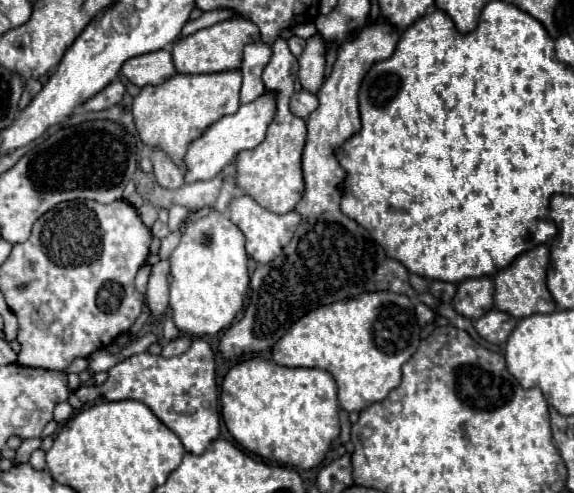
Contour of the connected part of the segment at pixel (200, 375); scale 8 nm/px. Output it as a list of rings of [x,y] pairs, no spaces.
[[[195,339],[189,351],[169,359],[151,355],[149,351],[131,355],[107,371],[107,381],[103,385],[81,385],[75,394],[84,404],[93,403],[100,397],[107,401],[137,399],[145,403],[181,439],[183,447],[195,455],[201,455],[219,435],[215,361],[205,339]]]

